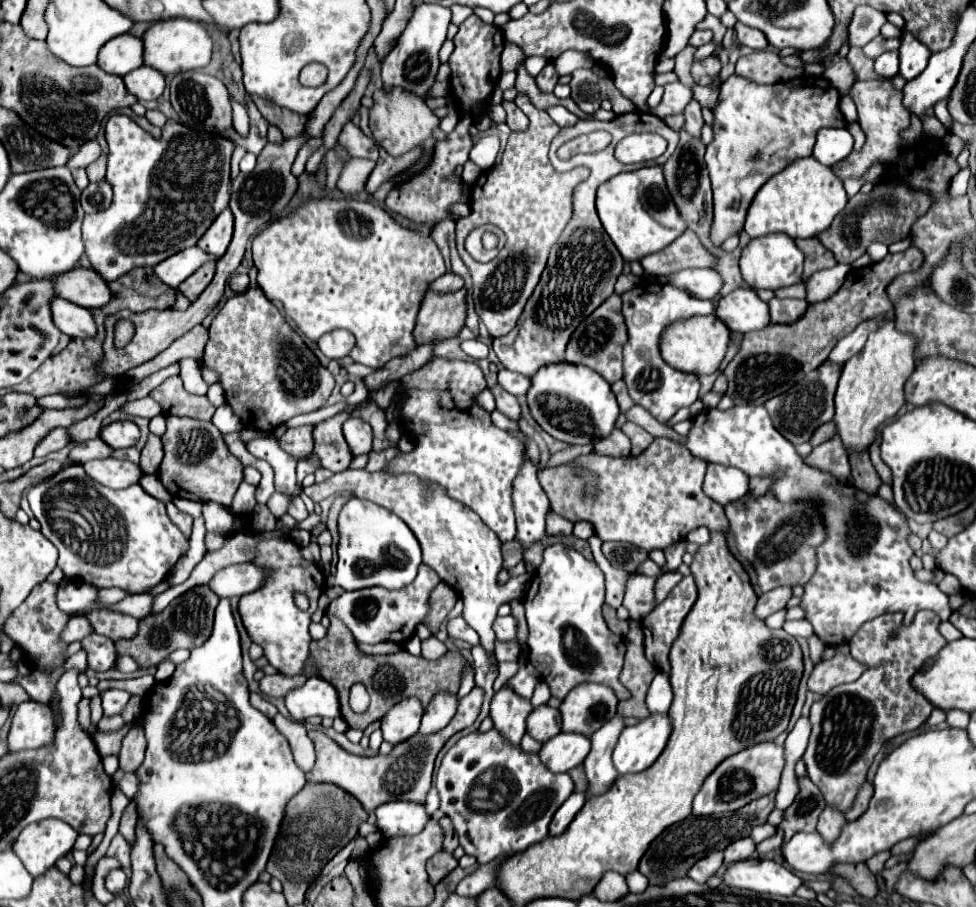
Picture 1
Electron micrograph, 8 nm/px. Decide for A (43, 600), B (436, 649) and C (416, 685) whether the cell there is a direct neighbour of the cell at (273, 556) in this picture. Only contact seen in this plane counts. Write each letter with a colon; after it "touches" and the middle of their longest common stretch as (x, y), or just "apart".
A: apart
B: apart
C: touches (309, 652)

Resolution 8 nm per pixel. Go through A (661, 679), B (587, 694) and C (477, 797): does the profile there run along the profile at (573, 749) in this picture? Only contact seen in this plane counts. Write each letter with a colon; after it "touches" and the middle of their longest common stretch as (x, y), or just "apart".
A: apart
B: touches (576, 733)
C: touches (546, 766)

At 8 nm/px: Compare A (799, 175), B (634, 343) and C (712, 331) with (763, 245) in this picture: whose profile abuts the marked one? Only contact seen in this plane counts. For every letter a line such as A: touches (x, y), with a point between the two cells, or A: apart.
A: touches (774, 232)
B: apart
C: apart

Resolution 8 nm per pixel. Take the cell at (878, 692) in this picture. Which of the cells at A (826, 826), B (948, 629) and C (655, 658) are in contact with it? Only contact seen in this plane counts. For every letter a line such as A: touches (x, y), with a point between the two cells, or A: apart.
A: touches (835, 809)
B: touches (941, 633)
C: apart

